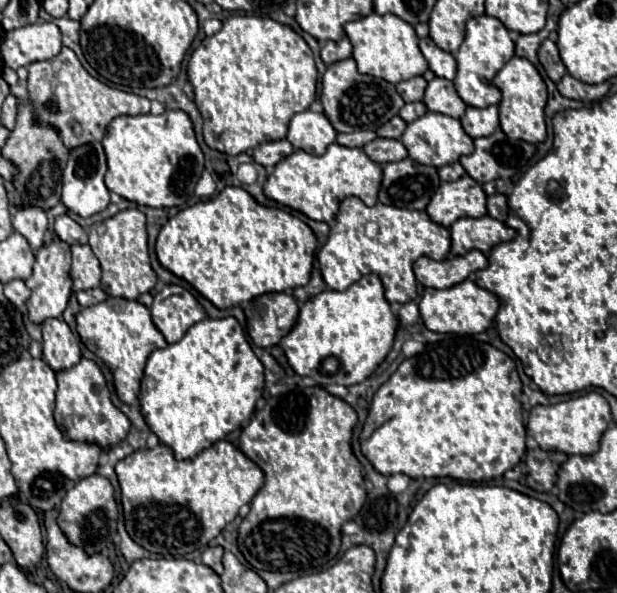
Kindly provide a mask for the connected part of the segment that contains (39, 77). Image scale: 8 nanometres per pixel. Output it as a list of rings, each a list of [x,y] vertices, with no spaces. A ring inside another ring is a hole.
[[[62,47],[54,59],[28,65],[28,97],[38,123],[54,127],[68,149],[100,141],[108,123],[118,115],[140,115],[150,111],[148,99],[124,93],[94,79],[68,47]]]

